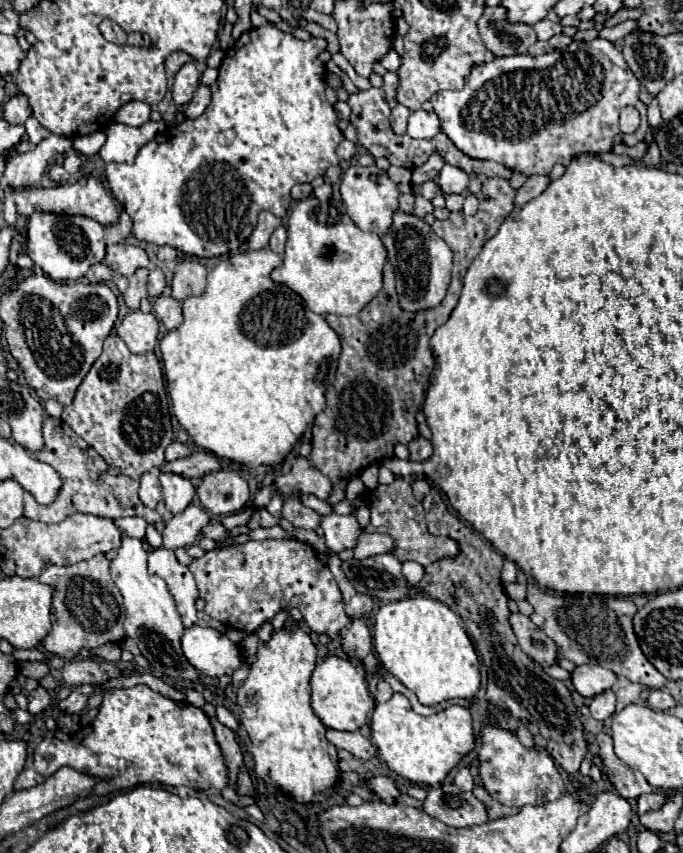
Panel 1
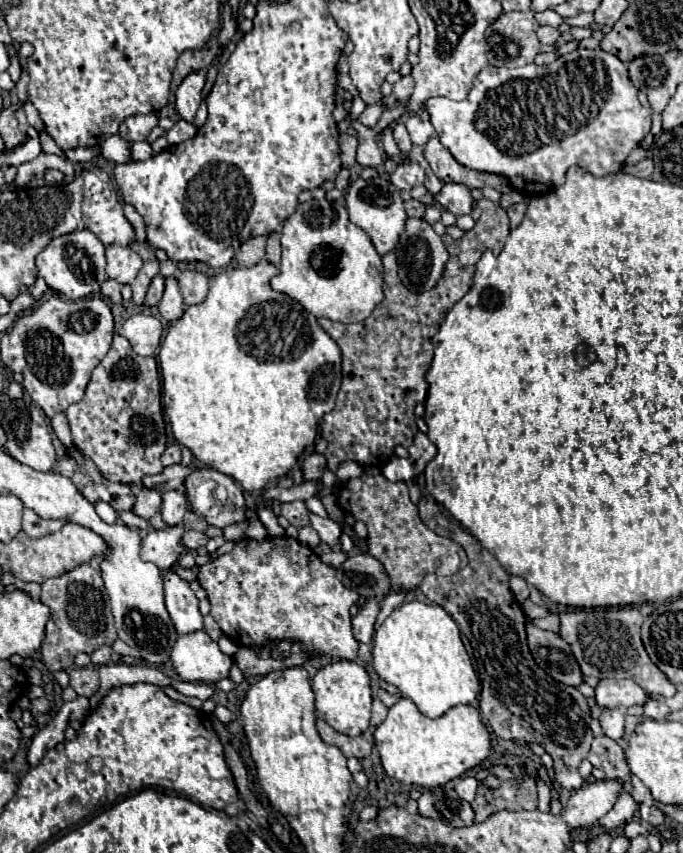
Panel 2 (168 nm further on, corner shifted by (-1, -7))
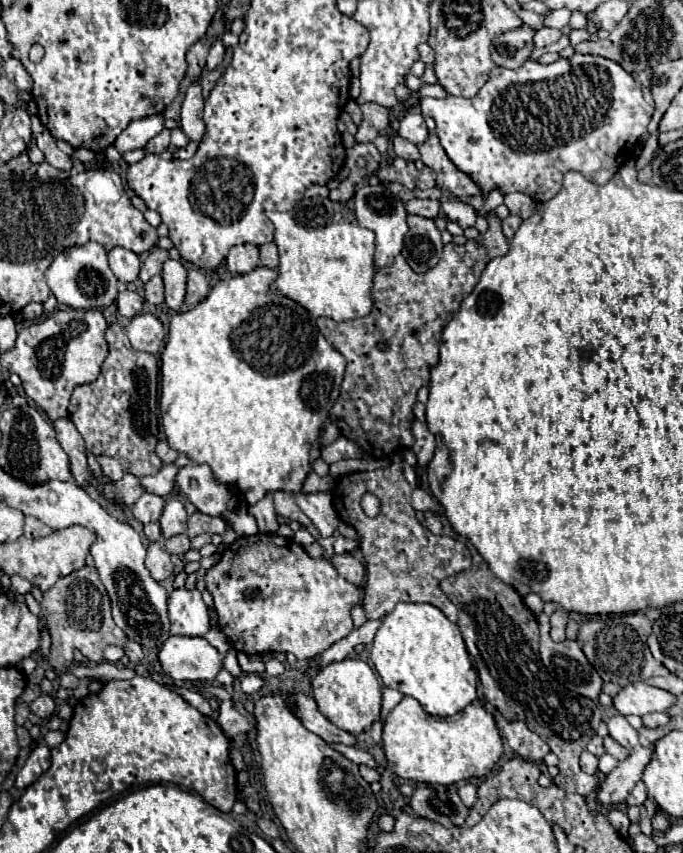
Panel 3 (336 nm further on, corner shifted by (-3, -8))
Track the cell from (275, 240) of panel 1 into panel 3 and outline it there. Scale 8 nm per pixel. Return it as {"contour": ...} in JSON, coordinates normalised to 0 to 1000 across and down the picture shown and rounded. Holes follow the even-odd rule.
{"contour":[[[388,285],[379,290],[379,294],[382,294],[382,311],[385,313],[403,315],[408,311],[408,294],[406,294],[403,285]]]}

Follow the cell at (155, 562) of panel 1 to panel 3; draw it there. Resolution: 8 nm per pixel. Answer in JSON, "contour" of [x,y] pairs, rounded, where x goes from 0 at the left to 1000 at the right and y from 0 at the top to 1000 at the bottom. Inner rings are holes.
{"contour":[[[253,691],[247,698],[250,744],[297,747],[306,740],[306,716],[288,691]]]}

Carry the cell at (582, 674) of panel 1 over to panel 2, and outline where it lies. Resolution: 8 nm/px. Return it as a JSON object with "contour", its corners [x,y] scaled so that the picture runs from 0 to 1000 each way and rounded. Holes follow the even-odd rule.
{"contour":[[[880,797],[871,807],[871,821],[880,830],[941,828],[950,821],[950,811],[944,811],[927,797]]]}

